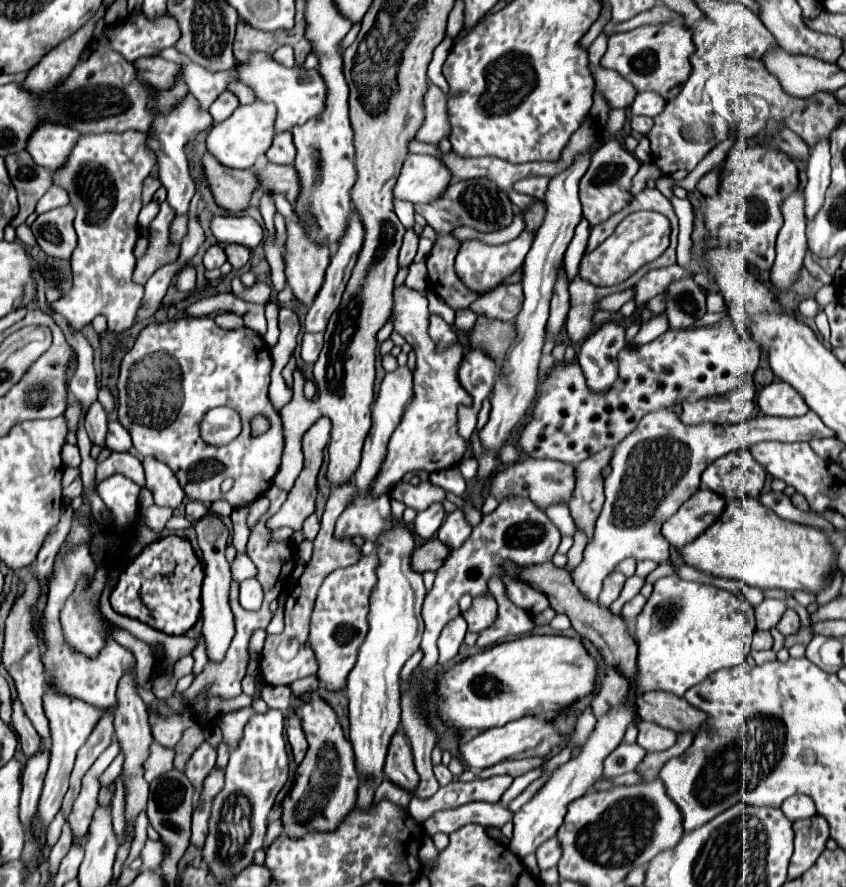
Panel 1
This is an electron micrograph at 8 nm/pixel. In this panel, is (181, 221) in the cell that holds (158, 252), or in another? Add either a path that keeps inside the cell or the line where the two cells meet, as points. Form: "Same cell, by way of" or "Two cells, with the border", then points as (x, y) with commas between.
Two cells, with the border (176, 216), (176, 218), (172, 221), (170, 227), (170, 243), (172, 245), (180, 247)

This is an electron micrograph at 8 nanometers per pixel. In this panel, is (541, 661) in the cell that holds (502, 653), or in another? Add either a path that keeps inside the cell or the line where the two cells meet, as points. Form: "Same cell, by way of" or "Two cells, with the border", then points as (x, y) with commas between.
Same cell, by way of (514, 669)

